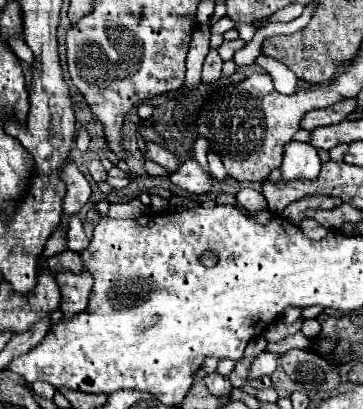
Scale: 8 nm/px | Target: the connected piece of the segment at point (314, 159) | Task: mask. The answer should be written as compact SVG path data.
M288 142L284 146L284 162L282 162L282 180L314 180L320 172L320 158L316 148L302 142Z

